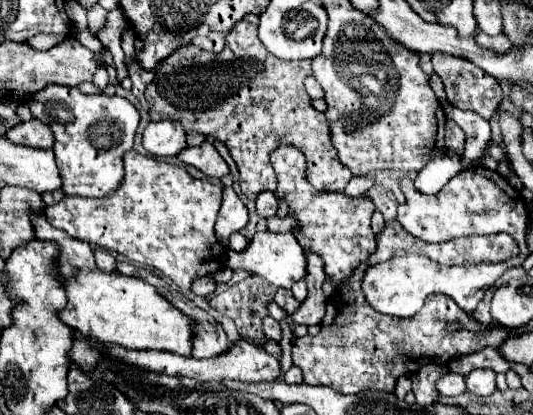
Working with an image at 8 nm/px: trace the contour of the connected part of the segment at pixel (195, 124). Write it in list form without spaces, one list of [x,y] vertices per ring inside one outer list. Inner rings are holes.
[[[243,19],[231,29],[225,49],[221,53],[209,53],[205,49],[187,45],[165,57],[163,63],[157,67],[153,81],[147,85],[145,99],[149,103],[151,121],[173,119],[179,121],[185,131],[199,131],[223,141],[239,167],[241,189],[249,199],[257,199],[261,191],[275,191],[277,177],[269,163],[269,155],[273,153],[273,147],[279,147],[281,143],[293,143],[305,153],[309,163],[309,183],[313,183],[313,187],[317,187],[319,191],[343,191],[353,175],[337,159],[337,151],[331,143],[329,121],[311,105],[311,97],[307,95],[303,85],[309,75],[309,59],[289,63],[275,59],[259,41],[257,25],[251,25]]]

